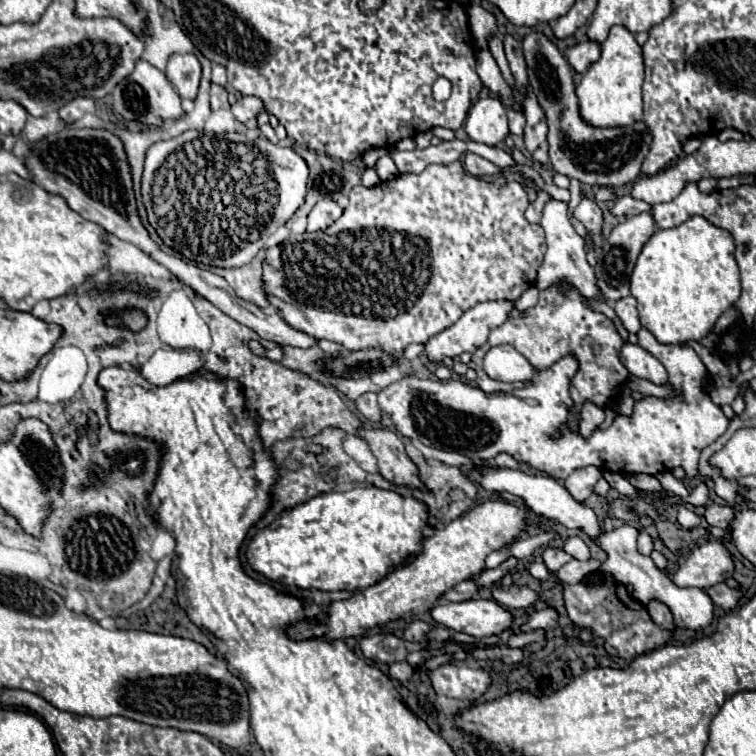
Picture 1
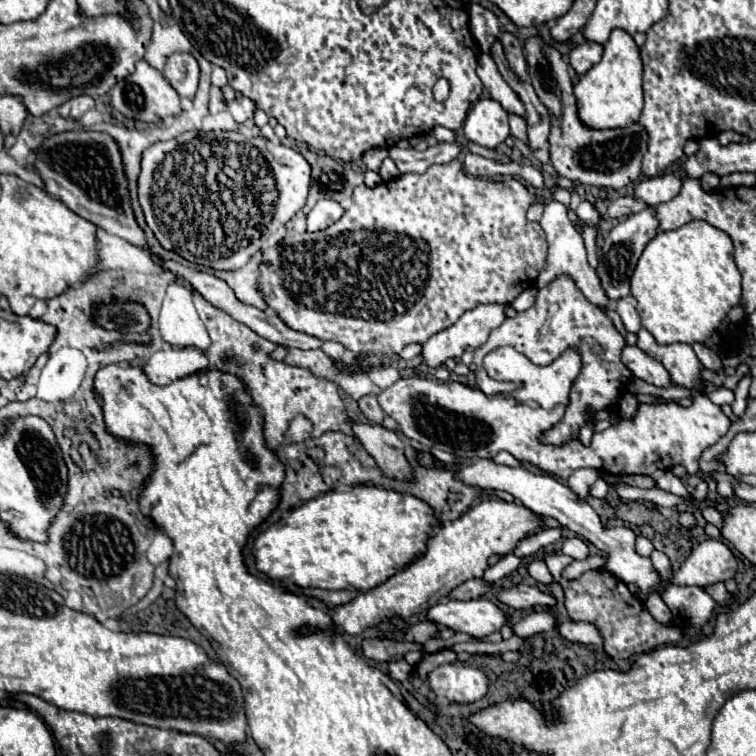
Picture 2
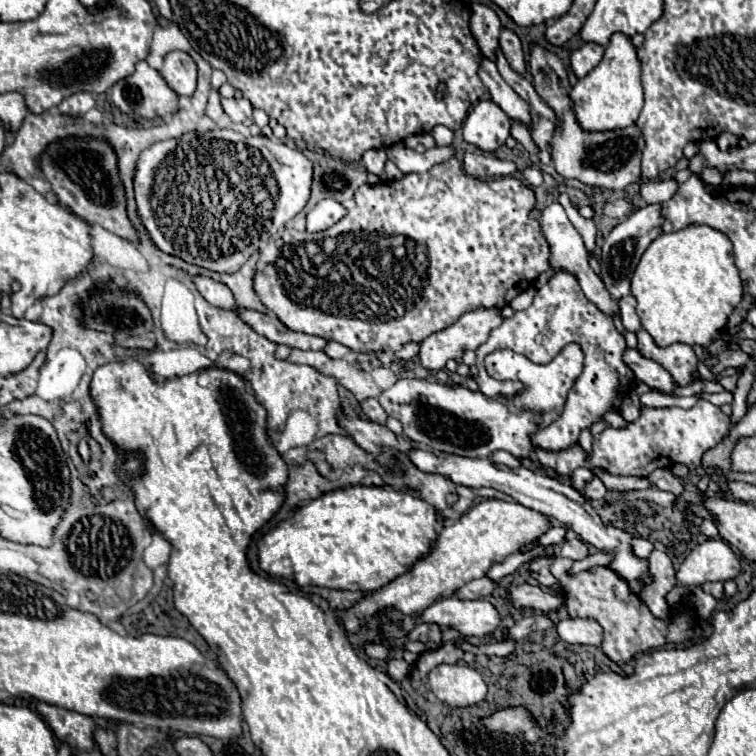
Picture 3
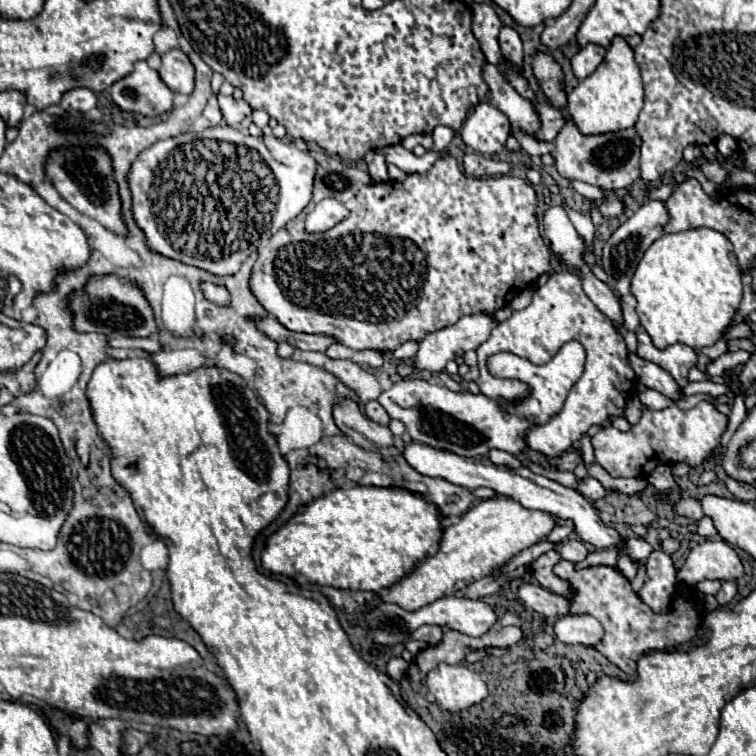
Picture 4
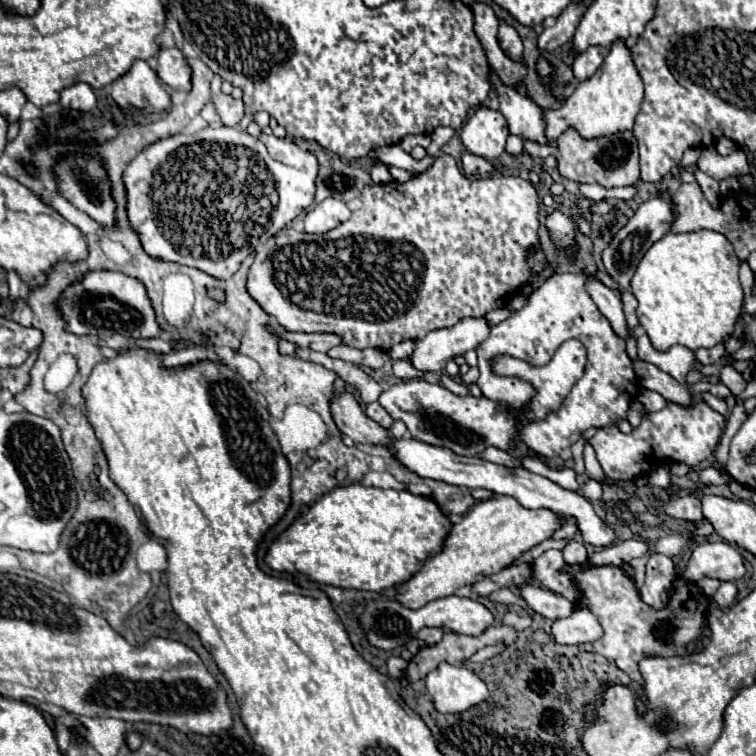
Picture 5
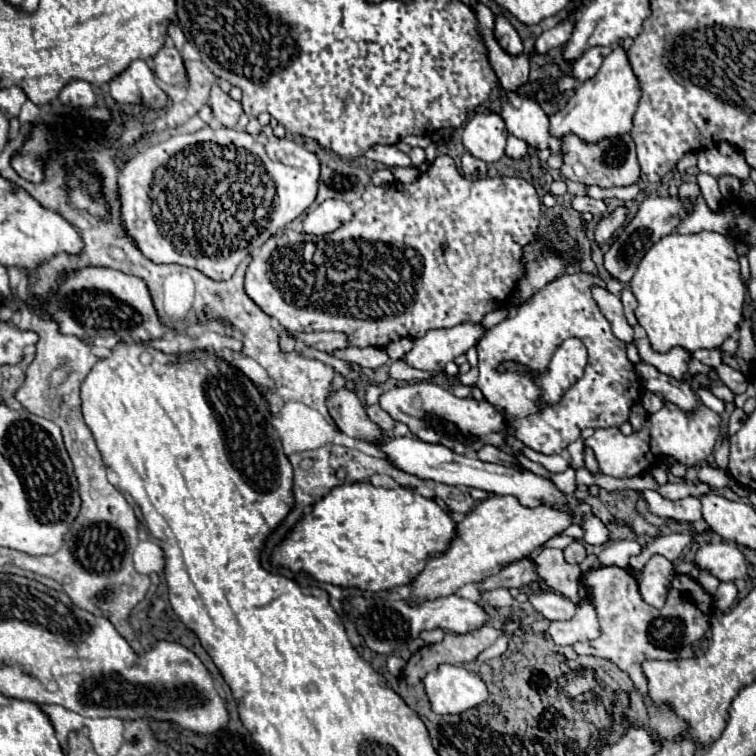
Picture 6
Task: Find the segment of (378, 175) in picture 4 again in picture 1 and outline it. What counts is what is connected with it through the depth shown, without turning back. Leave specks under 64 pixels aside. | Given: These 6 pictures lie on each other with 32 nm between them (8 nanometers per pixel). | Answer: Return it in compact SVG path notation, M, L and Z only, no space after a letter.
M374 148L374 150L368 150L364 156L362 156L362 162L366 164L366 168L374 168L378 164L378 160L382 156L386 156L388 150L386 148Z

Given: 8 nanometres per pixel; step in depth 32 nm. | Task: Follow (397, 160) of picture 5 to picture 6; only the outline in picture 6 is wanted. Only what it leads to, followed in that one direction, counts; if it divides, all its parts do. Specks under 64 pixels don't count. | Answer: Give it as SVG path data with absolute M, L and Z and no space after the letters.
M374 144L372 150L366 150L364 156L368 160L374 160L374 162L380 162L388 168L396 168L396 166L410 166L410 158L408 154L400 152L396 146L380 146L380 144Z

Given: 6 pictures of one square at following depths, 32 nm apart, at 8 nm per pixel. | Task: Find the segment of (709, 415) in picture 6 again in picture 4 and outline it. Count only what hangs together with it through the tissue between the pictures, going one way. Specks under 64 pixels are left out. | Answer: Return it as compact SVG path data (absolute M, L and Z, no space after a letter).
M702 400L696 408L680 410L670 406L664 410L644 410L642 420L630 428L630 432L620 432L612 426L602 428L592 436L592 446L598 464L614 478L644 478L660 464L686 462L690 468L702 464L712 450L720 444L720 436L726 430L728 418L720 414L710 402Z

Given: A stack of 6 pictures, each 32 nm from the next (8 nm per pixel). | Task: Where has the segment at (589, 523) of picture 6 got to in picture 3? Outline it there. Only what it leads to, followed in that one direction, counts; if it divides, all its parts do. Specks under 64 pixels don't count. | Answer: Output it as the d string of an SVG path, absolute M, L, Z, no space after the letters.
M412 446L408 450L408 460L422 472L426 474L440 474L440 476L446 476L450 478L452 482L456 484L462 484L462 486L468 486L468 488L480 488L480 486L488 486L488 488L494 488L494 490L500 490L508 496L512 496L516 502L520 502L522 506L530 508L530 510L536 510L536 512L542 512L550 518L556 518L560 522L566 522L570 524L570 528L580 536L582 542L588 542L592 546L596 546L598 550L606 550L606 552L614 552L614 562L610 564L610 568L614 572L618 572L624 580L636 580L636 578L642 578L644 584L650 582L650 576L648 576L648 562L646 560L640 560L632 554L630 550L630 540L632 536L628 532L622 532L614 526L606 526L600 516L596 514L596 510L590 506L590 502L578 492L574 490L570 484L564 484L556 478L550 478L548 474L538 474L526 466L520 466L520 468L508 468L508 466L500 466L500 464L494 464L490 458L462 458L462 456L456 456L456 454L446 454L446 456L438 456L430 450L424 450L420 446Z

